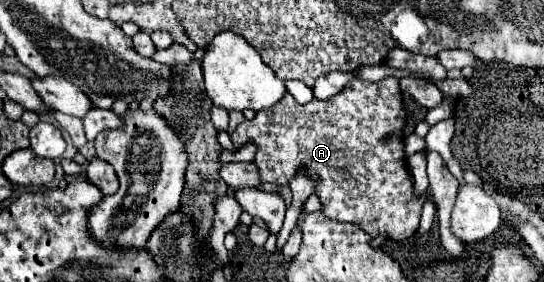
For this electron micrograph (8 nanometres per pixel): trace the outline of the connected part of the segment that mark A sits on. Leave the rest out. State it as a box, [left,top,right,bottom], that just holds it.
[231,78,429,242]

